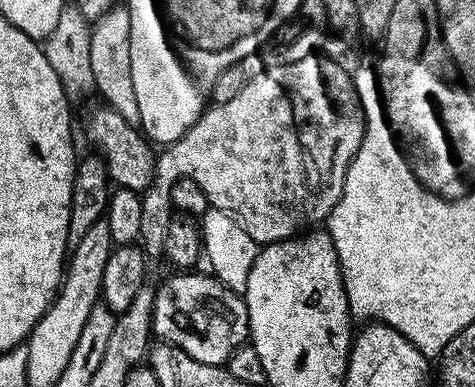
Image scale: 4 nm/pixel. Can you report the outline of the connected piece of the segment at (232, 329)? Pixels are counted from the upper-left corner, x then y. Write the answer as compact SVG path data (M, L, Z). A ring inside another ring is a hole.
M180 271L175 274L177 277L159 282L157 297L153 303L152 333L161 342L177 345L182 351L186 351L186 355L190 355L190 359L198 359L198 363L223 366L232 352L249 340L248 308L241 294L227 289L221 281L207 272L198 272Z

